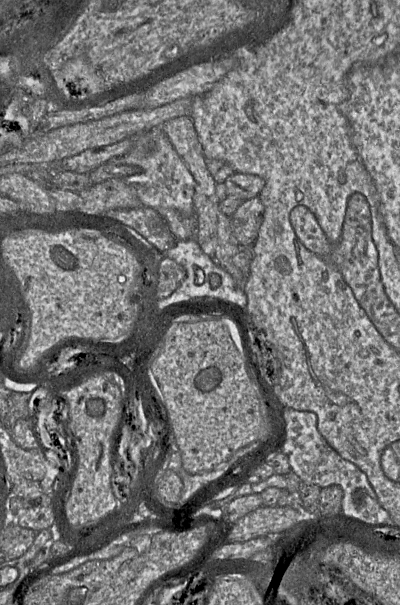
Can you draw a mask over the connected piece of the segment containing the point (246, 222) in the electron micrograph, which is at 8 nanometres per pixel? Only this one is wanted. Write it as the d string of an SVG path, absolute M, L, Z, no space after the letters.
M255 196L243 201L230 217L233 235L240 245L253 245L263 221L263 213L264 206L259 196Z

